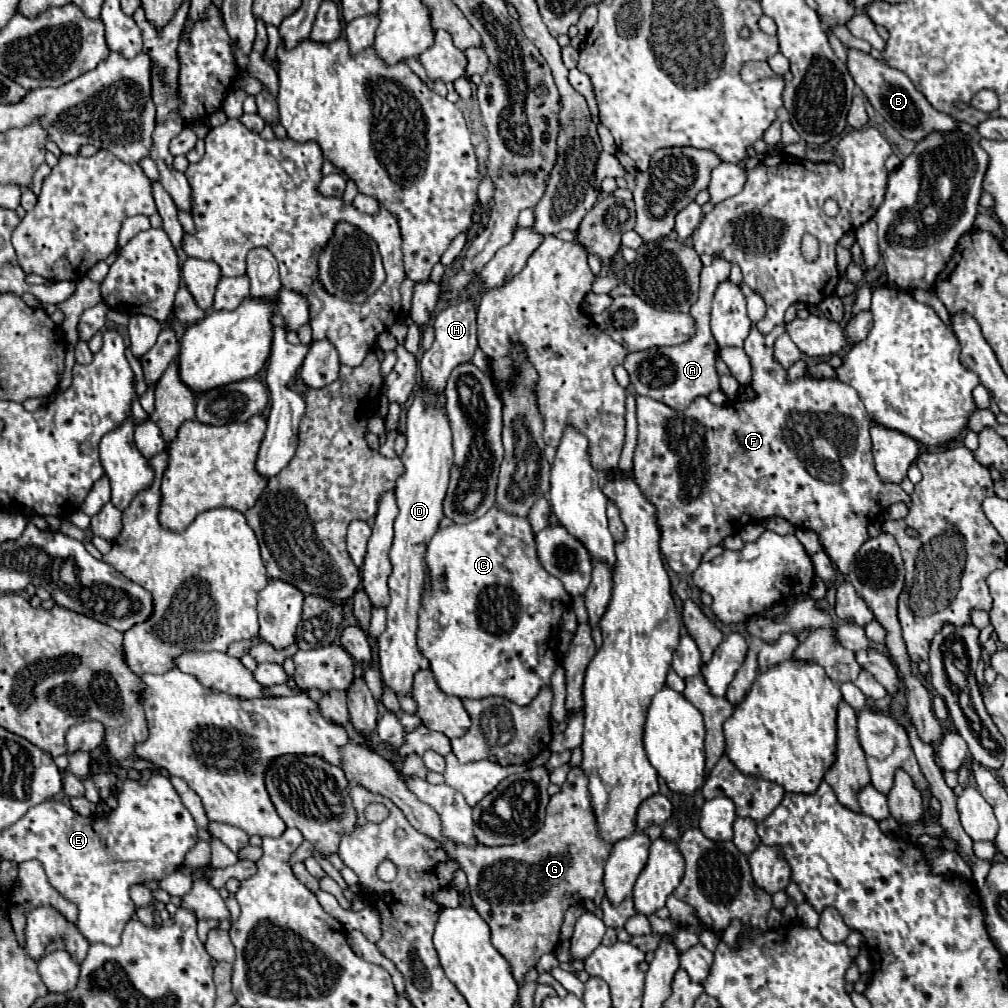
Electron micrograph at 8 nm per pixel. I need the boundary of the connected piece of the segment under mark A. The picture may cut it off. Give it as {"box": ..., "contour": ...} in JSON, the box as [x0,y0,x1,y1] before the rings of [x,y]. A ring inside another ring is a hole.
{"box":[623,258,731,410],"contour":[[[717,258],[709,266],[703,266],[700,273],[699,300],[689,310],[689,316],[695,322],[695,334],[687,342],[677,346],[659,346],[641,352],[629,352],[625,356],[623,366],[629,372],[635,394],[659,400],[673,410],[685,410],[697,396],[709,396],[713,390],[719,390],[719,374],[715,370],[719,346],[709,330],[709,304],[713,300],[713,288],[717,288],[721,280],[729,278],[729,270],[731,262],[725,258]]]}

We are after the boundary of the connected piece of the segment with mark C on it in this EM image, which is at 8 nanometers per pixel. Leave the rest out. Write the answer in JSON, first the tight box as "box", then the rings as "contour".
{"box":[417,506,571,706],"contour":[[[493,506],[485,516],[469,524],[439,528],[423,560],[429,580],[427,592],[421,596],[417,638],[439,688],[459,698],[501,696],[519,706],[531,704],[539,690],[549,686],[551,674],[559,664],[555,654],[559,620],[569,608],[571,596],[562,583],[541,566],[529,520]]]}

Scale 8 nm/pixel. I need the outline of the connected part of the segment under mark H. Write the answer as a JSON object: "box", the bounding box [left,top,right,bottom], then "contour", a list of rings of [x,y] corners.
{"box":[421,298,477,388],"contour":[[[473,298],[447,304],[443,310],[439,310],[433,318],[433,328],[435,328],[435,342],[431,350],[427,350],[421,358],[421,370],[425,380],[429,380],[429,388],[445,388],[445,382],[451,374],[451,370],[457,364],[471,362],[475,350],[477,350],[477,308]]]}

